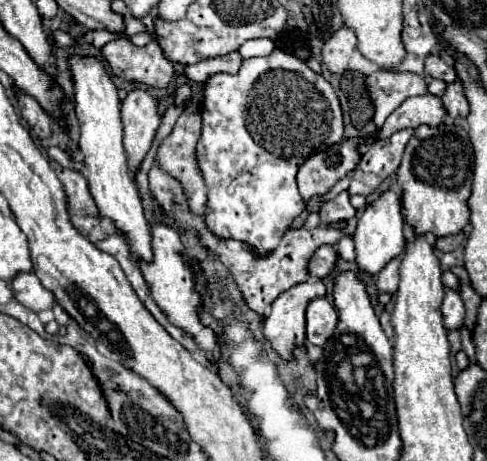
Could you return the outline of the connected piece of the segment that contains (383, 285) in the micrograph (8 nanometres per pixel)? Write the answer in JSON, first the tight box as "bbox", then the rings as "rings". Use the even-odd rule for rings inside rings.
{"bbox":[377,256,403,292],"rings":[[[403,256],[393,258],[391,262],[385,264],[385,268],[377,274],[377,288],[381,292],[397,292],[399,286],[399,266],[401,266]]]}

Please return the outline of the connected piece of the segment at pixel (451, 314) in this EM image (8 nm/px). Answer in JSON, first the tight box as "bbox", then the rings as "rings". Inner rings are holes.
{"bbox":[441,288,465,330],"rings":[[[445,288],[445,298],[443,298],[443,304],[441,304],[441,312],[443,312],[443,324],[445,324],[447,330],[457,330],[457,328],[463,326],[465,306],[463,306],[463,300],[461,300],[457,290]]]}

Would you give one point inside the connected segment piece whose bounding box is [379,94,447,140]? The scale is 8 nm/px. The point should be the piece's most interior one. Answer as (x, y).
(427, 109)

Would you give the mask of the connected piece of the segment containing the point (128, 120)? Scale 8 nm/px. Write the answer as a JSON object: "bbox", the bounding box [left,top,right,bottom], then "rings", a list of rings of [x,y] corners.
{"bbox":[121,88,161,172],"rings":[[[143,88],[131,90],[121,104],[121,122],[123,146],[129,158],[129,168],[137,172],[141,160],[151,148],[151,142],[161,122],[157,100]]]}

